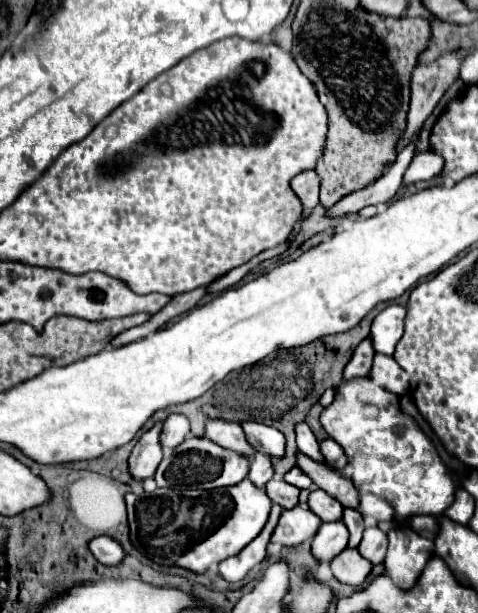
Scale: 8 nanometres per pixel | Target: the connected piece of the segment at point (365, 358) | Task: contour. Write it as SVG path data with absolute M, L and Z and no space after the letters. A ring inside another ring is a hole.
M366 337L354 351L352 359L348 361L346 369L344 369L344 379L348 377L358 377L358 375L368 375L370 367L372 367L372 357L374 357L374 347L372 347L372 339Z

